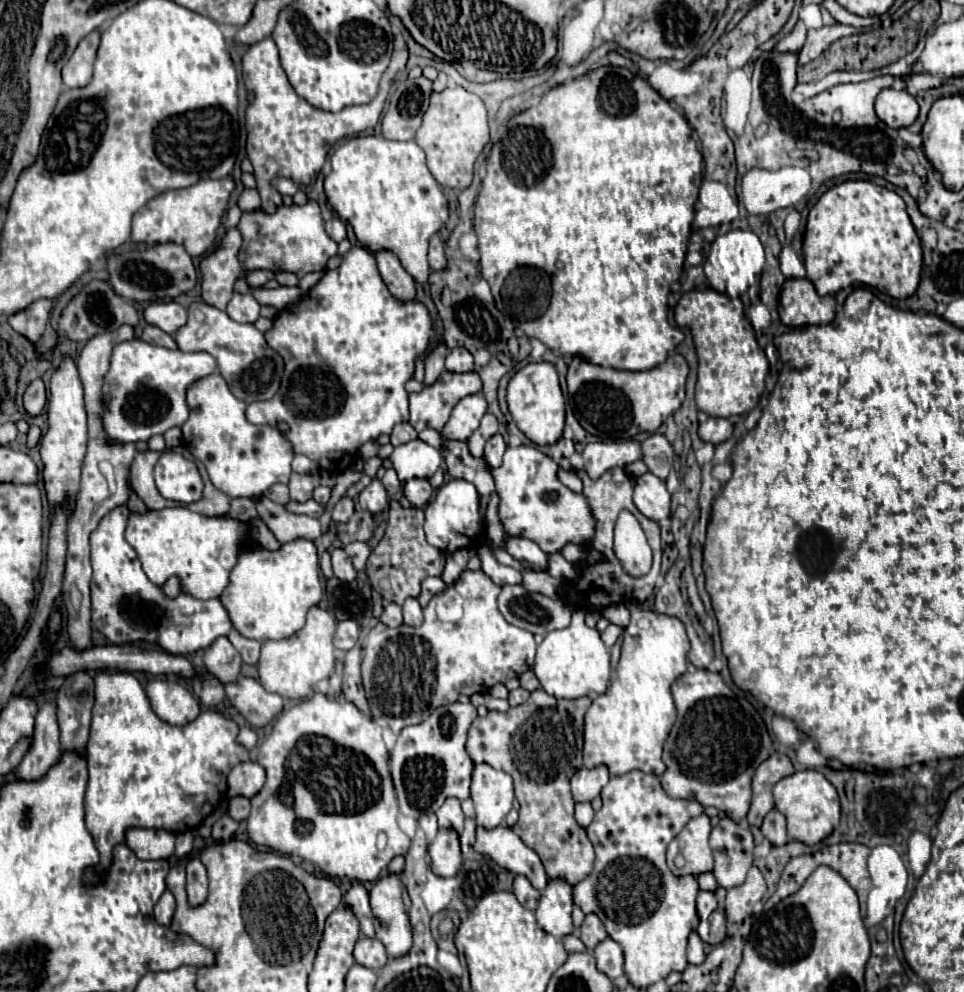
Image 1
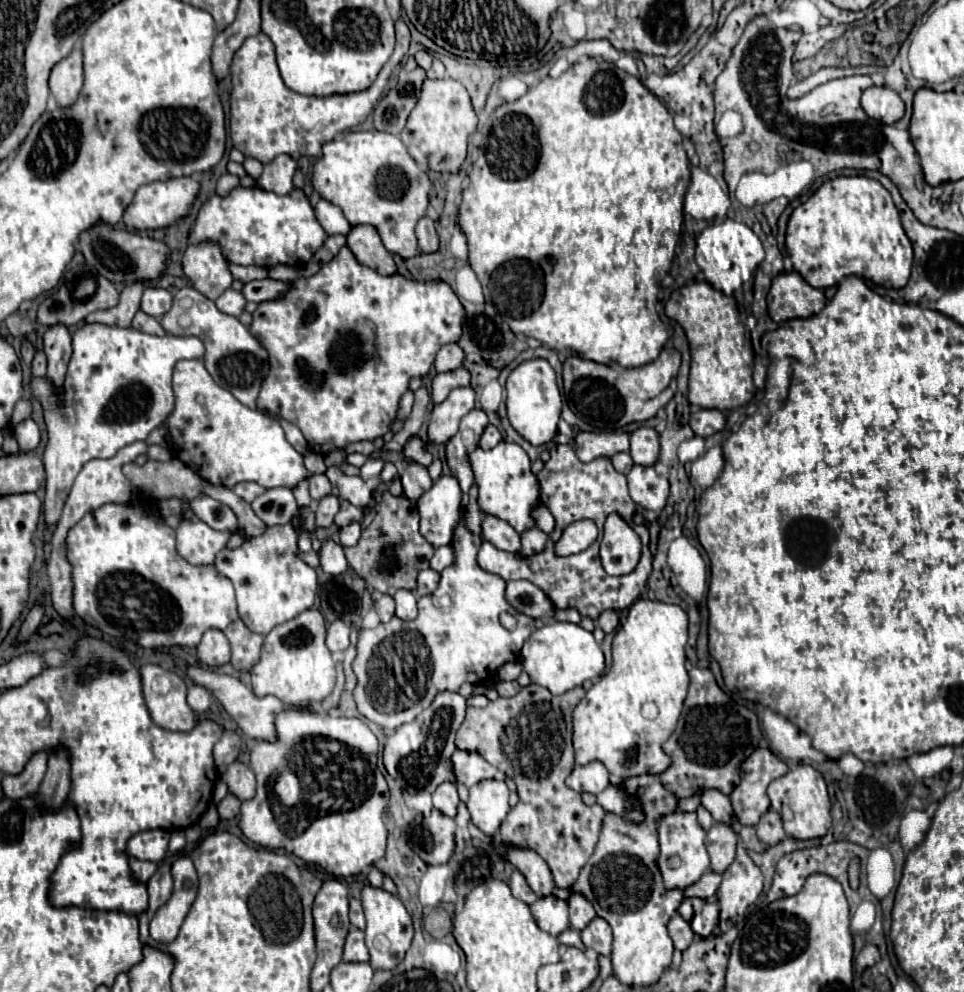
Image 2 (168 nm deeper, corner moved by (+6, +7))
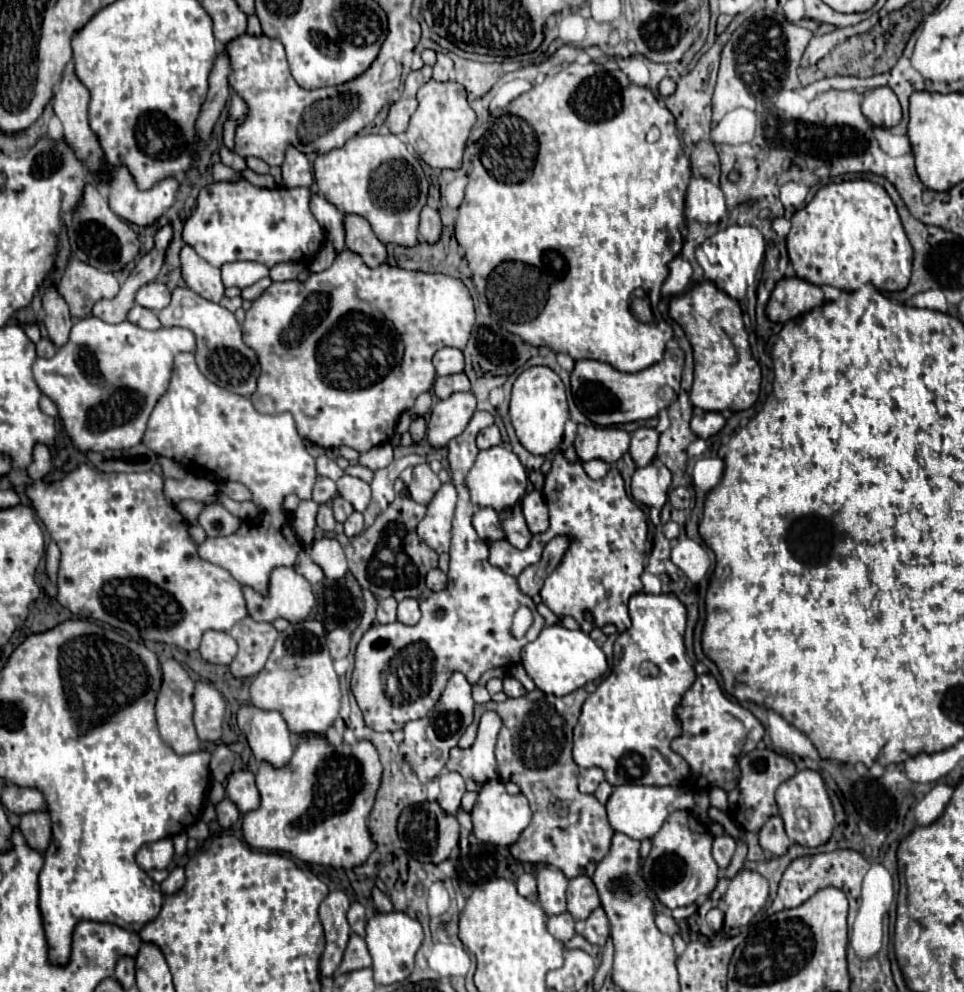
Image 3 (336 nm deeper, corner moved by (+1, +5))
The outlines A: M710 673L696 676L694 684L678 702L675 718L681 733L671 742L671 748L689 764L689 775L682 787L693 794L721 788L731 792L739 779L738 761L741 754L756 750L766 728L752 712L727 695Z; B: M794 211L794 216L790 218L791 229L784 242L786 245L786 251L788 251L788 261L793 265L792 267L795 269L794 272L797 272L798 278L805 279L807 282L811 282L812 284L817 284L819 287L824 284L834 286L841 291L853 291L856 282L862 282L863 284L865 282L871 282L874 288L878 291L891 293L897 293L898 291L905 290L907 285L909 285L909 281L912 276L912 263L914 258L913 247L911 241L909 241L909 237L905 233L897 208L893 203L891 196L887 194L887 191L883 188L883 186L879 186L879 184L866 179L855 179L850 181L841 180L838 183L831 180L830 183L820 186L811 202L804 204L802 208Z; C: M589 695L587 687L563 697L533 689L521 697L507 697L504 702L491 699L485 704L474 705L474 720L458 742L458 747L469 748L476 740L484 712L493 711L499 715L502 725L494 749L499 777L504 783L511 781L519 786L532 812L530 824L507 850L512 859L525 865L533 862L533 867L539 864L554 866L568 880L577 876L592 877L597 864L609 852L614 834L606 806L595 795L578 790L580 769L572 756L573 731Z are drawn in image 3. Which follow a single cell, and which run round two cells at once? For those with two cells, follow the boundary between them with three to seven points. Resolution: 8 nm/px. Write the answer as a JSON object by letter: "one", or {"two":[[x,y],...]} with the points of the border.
{"A":"one","B":"one","C":"one"}

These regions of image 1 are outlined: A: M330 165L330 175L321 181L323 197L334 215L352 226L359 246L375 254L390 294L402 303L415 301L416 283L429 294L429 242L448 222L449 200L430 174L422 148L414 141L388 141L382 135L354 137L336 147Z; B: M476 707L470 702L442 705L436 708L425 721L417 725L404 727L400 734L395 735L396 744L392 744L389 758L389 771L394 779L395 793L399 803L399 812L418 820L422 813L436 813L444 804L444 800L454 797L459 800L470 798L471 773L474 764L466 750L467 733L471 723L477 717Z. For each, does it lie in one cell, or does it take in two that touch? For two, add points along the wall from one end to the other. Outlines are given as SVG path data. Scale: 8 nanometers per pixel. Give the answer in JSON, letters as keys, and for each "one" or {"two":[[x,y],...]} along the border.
{"A":{"two":[[375,254],[380,250],[389,250],[415,283]]},"B":"one"}

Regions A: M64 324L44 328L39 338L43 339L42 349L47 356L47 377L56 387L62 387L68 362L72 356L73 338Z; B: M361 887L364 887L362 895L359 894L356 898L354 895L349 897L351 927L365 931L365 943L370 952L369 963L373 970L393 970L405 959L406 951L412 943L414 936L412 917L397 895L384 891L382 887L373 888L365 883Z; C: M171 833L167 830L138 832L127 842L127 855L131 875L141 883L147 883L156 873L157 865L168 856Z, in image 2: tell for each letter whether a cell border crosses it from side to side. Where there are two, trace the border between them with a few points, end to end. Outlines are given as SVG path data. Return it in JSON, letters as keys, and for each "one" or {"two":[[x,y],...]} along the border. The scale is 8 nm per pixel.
{"A":"one","B":{"two":[[359,897],[365,921],[365,930]]},"C":{"two":[[129,857],[153,861],[156,865]]}}

